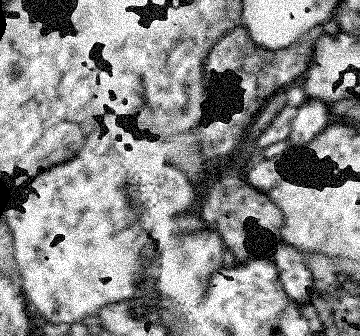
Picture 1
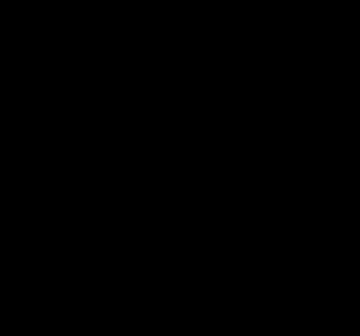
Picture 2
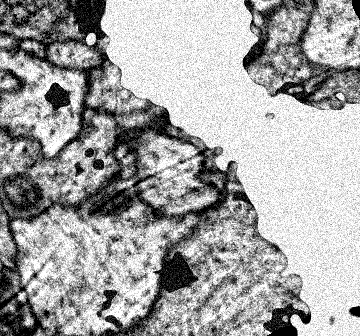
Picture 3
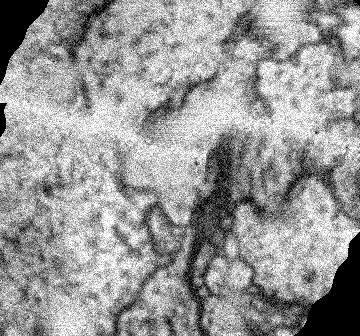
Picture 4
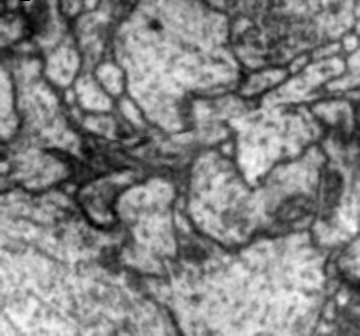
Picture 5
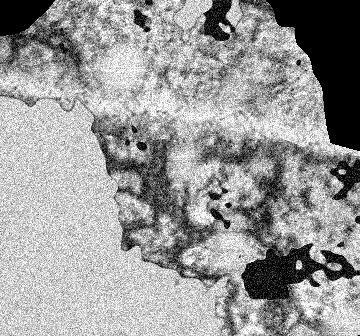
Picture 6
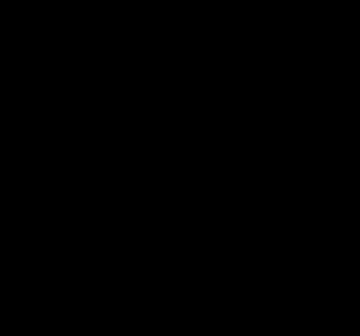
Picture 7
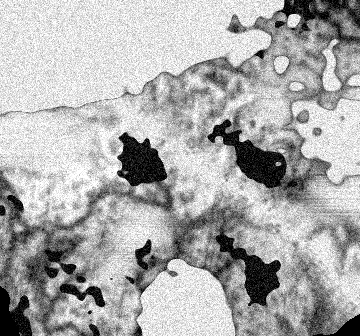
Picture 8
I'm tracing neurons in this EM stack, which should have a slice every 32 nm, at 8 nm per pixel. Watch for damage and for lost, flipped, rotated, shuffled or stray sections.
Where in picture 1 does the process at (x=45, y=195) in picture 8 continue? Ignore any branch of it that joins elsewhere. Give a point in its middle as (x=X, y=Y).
(x=75, y=218)

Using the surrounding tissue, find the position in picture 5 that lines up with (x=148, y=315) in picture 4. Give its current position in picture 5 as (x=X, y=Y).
(x=17, y=169)

